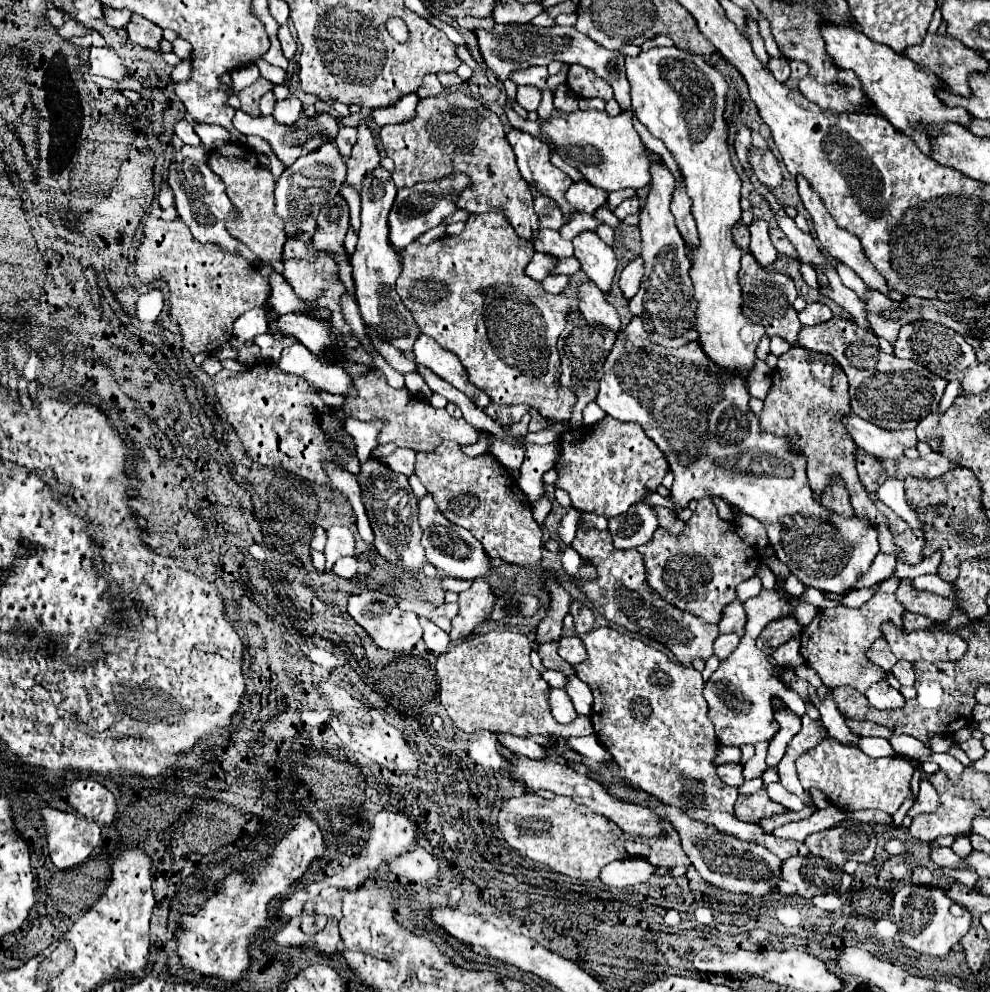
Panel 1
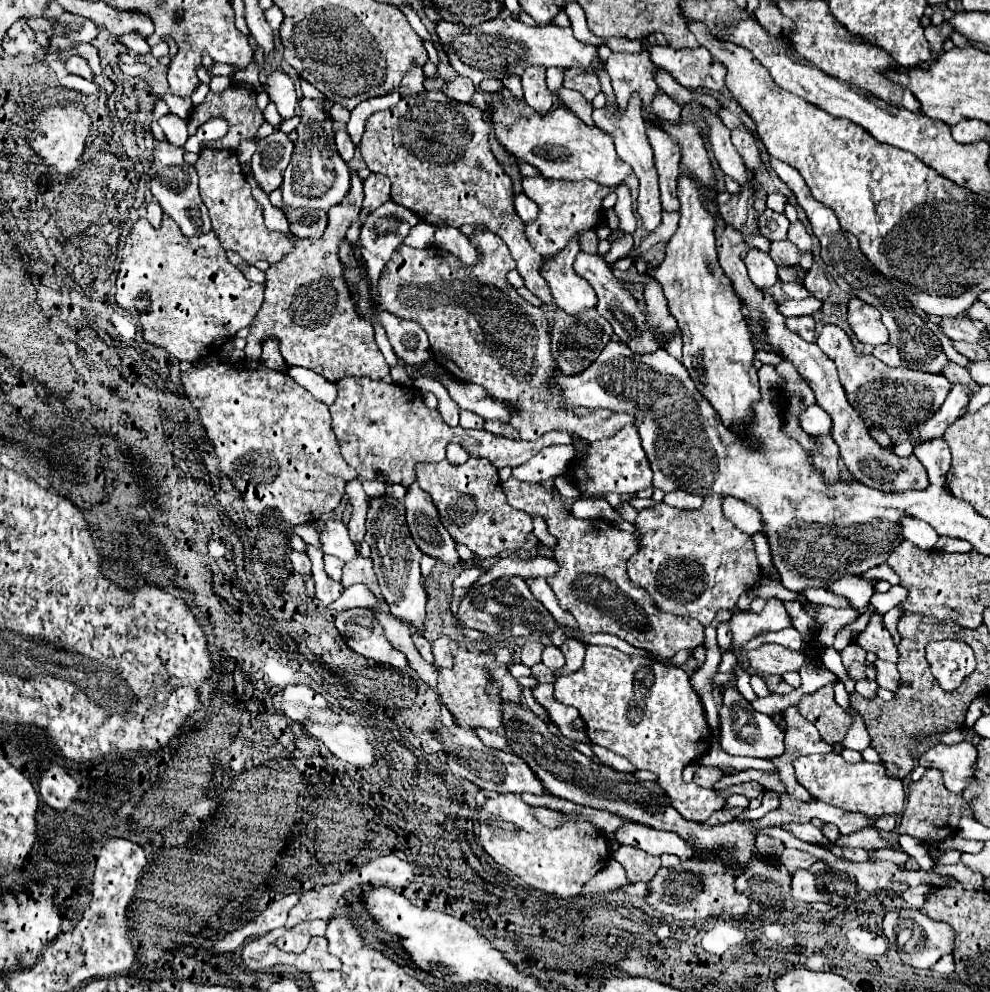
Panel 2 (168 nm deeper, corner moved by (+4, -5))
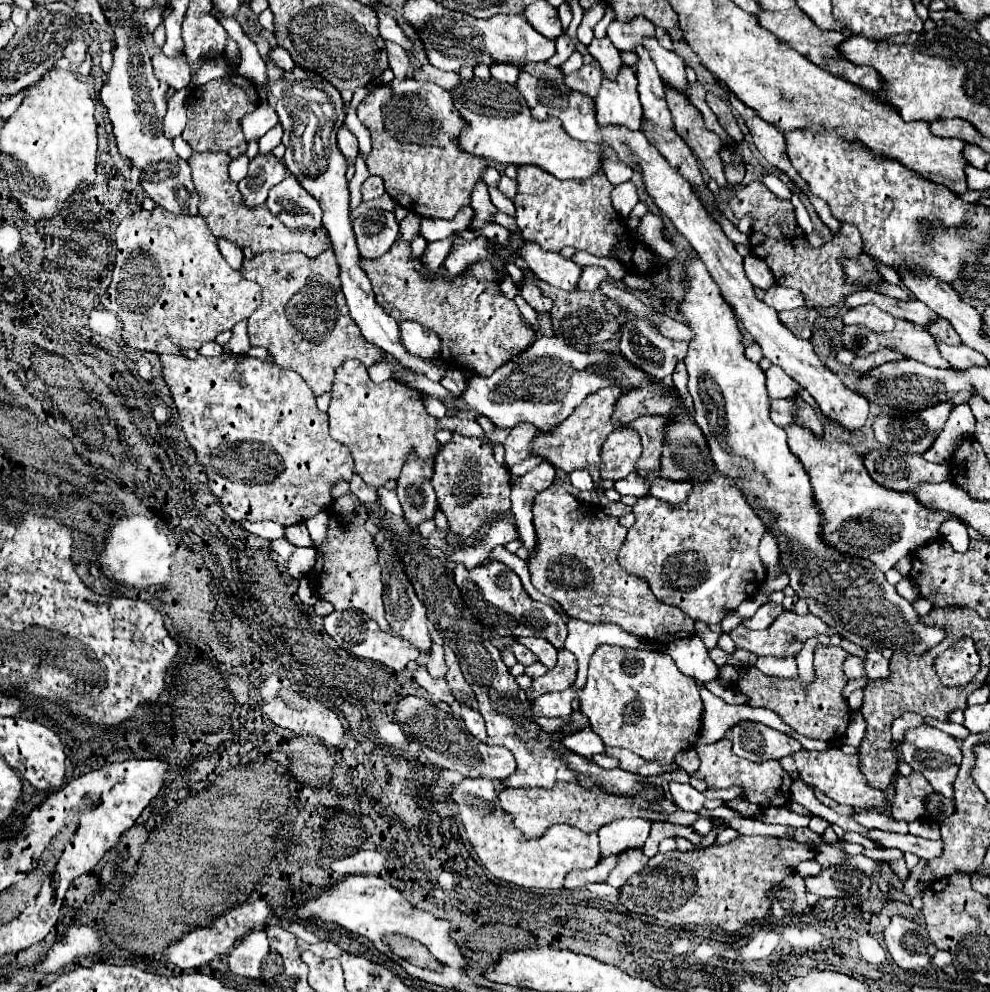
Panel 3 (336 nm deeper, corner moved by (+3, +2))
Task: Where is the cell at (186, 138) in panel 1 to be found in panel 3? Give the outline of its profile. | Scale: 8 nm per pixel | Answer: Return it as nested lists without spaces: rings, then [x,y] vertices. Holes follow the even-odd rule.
[[[188,88],[179,90],[171,96],[169,100],[169,106],[167,106],[167,114],[165,114],[165,120],[163,120],[163,134],[167,138],[175,138],[175,136],[181,136],[183,128],[187,124],[187,96],[189,94]]]

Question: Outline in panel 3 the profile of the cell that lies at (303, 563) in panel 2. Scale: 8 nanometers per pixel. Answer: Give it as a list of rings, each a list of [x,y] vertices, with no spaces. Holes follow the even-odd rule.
[[[281,538],[281,540],[275,540],[275,542],[273,542],[273,550],[287,562],[287,560],[291,558],[291,552],[295,552],[295,546],[293,546],[289,540]]]

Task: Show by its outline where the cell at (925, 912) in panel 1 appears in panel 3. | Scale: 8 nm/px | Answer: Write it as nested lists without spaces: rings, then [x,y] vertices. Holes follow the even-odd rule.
[[[903,916],[891,918],[891,924],[885,928],[885,942],[897,966],[915,972],[923,970],[937,952],[927,930],[919,922]]]

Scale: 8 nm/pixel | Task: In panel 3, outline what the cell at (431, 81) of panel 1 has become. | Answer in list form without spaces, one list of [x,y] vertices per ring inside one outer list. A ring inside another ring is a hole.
[[[387,42],[387,48],[389,48],[389,64],[391,64],[395,78],[405,80],[409,74],[409,68],[411,68],[409,54],[399,44],[393,44],[393,42]]]

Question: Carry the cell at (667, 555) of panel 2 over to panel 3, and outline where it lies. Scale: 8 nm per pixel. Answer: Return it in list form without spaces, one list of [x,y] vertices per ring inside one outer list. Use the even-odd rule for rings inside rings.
[[[713,476],[707,480],[707,484],[693,484],[687,504],[679,508],[673,508],[653,496],[639,498],[633,506],[633,514],[635,524],[629,528],[627,540],[619,552],[621,568],[629,574],[645,578],[651,586],[651,592],[661,602],[681,608],[693,620],[719,624],[725,618],[727,608],[737,608],[763,584],[767,572],[757,554],[757,546],[765,528],[743,498],[743,492],[725,476]]]

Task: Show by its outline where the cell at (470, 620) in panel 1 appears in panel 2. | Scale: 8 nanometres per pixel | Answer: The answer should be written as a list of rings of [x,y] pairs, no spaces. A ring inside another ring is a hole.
[[[444,635],[432,643],[434,653],[434,665],[436,667],[452,667],[452,651],[450,651],[450,639]]]

